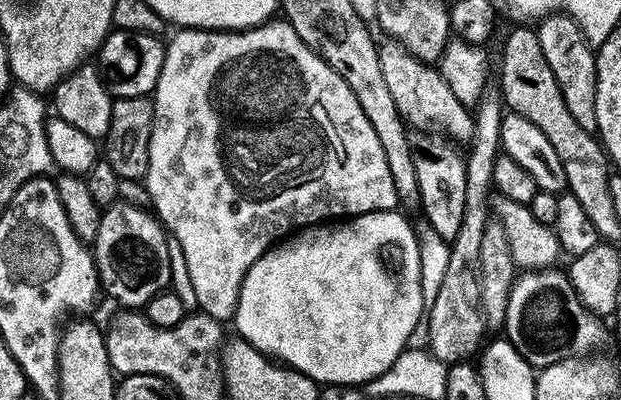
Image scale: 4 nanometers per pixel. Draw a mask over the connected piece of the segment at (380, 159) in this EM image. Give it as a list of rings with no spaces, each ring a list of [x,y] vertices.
[[[287,19],[266,21],[262,25],[255,25],[253,29],[229,31],[181,28],[173,33],[176,34],[173,35],[172,42],[167,42],[162,71],[154,90],[154,123],[150,135],[150,167],[146,178],[147,200],[150,205],[152,203],[151,208],[160,224],[182,245],[186,270],[189,271],[199,308],[224,323],[227,322],[227,317],[229,320],[235,314],[244,276],[248,274],[252,264],[281,239],[287,238],[293,231],[318,225],[329,219],[347,219],[357,217],[359,213],[395,210],[398,198],[390,166],[386,164],[386,154],[382,152],[382,143],[378,143],[378,135],[374,135],[370,119],[366,119],[362,107],[358,107],[354,91],[346,87],[346,79],[342,79],[342,75],[338,75],[334,67],[327,65],[313,49],[302,43],[302,39],[298,39],[298,31],[294,31]]]

